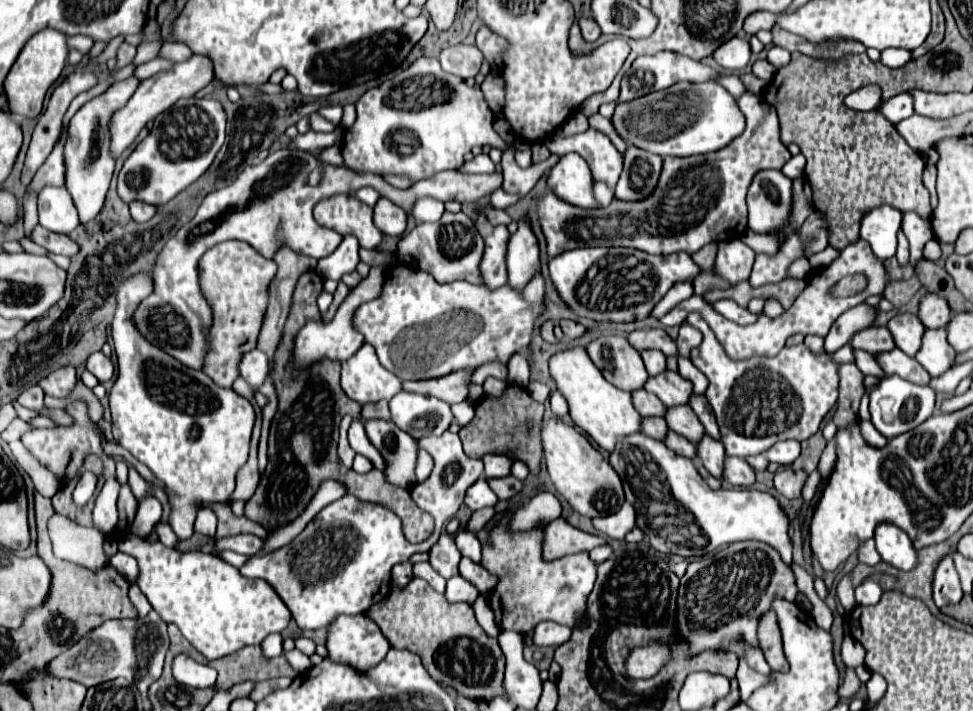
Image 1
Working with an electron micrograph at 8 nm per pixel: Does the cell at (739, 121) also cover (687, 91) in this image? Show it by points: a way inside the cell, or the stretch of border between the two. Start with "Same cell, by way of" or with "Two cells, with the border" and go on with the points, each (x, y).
Same cell, by way of (711, 114)

